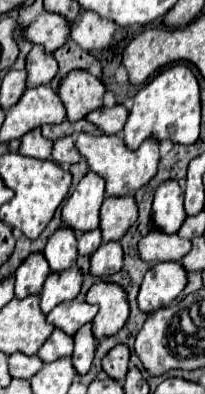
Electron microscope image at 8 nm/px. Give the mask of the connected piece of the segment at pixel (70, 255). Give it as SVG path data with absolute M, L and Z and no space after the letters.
M60 226L50 238L44 248L44 256L54 272L66 270L78 258L76 252L76 232L68 226Z

